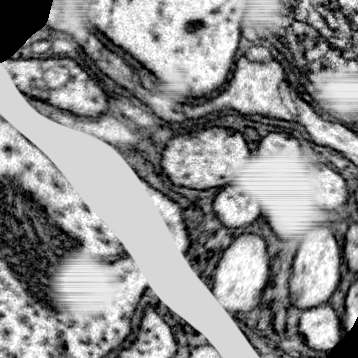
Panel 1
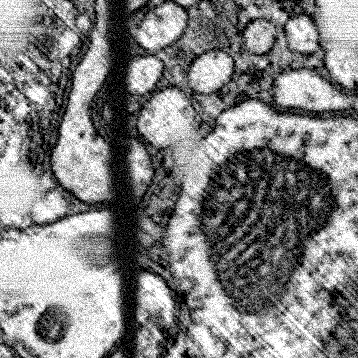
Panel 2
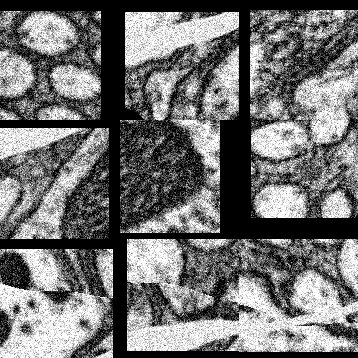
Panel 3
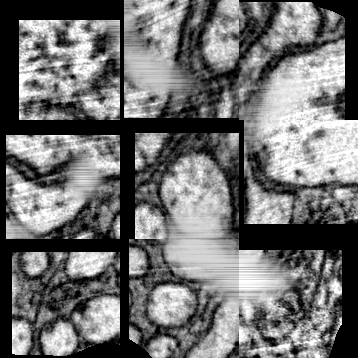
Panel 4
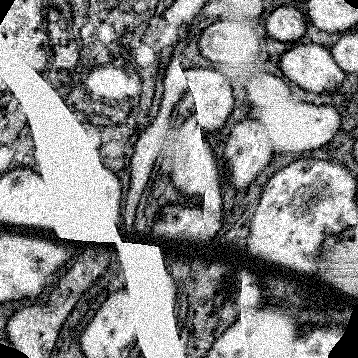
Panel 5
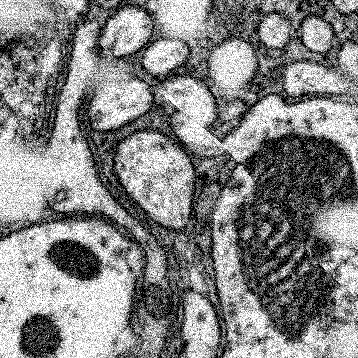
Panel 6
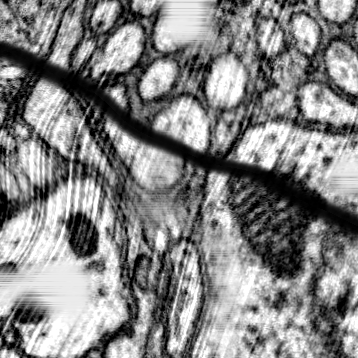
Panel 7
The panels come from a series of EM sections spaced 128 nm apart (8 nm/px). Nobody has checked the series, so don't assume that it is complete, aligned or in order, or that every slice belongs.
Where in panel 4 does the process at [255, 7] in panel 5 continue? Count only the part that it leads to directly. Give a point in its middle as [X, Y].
[160, 347]

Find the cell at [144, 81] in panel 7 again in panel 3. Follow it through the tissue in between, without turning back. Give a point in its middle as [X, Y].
[74, 82]

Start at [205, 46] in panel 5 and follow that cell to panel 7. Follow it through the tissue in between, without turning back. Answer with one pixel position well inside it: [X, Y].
[123, 47]

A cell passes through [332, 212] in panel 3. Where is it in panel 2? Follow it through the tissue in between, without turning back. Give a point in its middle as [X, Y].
[259, 36]

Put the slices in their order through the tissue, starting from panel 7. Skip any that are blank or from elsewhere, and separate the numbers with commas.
7, 2, 6, 3, 1, 4, 5

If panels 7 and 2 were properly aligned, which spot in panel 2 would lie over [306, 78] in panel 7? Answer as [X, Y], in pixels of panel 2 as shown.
[294, 63]

